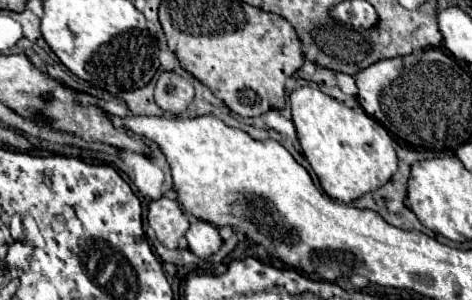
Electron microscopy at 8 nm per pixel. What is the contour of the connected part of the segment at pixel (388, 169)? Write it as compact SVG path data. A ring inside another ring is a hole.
M317 87L295 89L289 95L289 103L301 149L331 199L351 203L383 187L393 177L398 168L394 140L365 111L349 109Z

